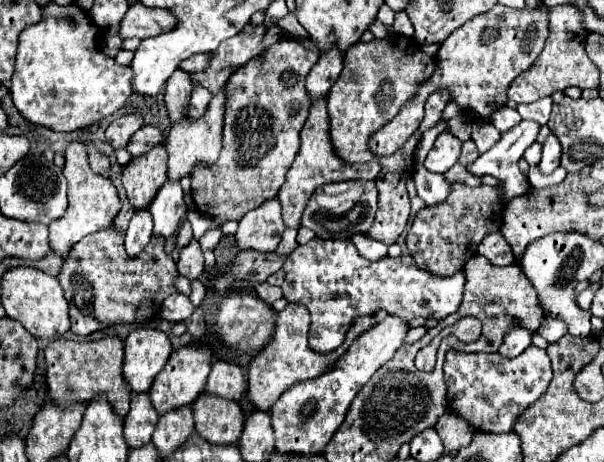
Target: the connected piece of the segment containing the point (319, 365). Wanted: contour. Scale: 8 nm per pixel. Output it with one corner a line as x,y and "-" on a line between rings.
289,303
277,319
277,329
273,339
269,341
269,345
265,345
265,349
255,355
249,363
249,373
247,373
247,397
249,401
257,407
257,409
271,409
271,405
281,397
283,391
287,391
293,383
297,381
305,381
305,379
313,379
321,373
325,373
333,361
337,361
337,357
341,357
341,353
345,353
345,349
357,339
357,335
361,335
361,331
371,329
375,325
375,319
371,315
367,317
357,317
357,321
349,327
345,341
331,353
317,353
309,347
309,325
311,325
311,315
305,309
305,305
297,305
297,303

